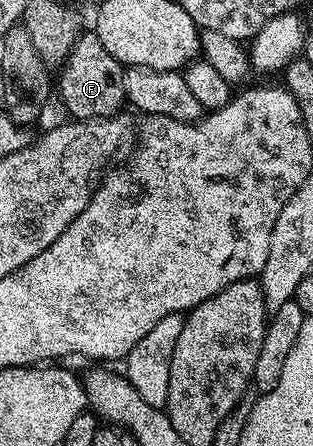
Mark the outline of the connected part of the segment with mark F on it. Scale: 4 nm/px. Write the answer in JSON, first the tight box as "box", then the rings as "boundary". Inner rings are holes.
{"box":[58,30,125,121],"boundary":[[[85,30],[74,41],[74,49],[70,49],[68,60],[59,68],[58,93],[69,111],[71,118],[76,121],[90,119],[108,119],[112,115],[121,114],[125,106],[124,73],[125,66],[114,57],[110,57],[106,45],[102,45],[102,37],[96,35],[95,30]]]}

